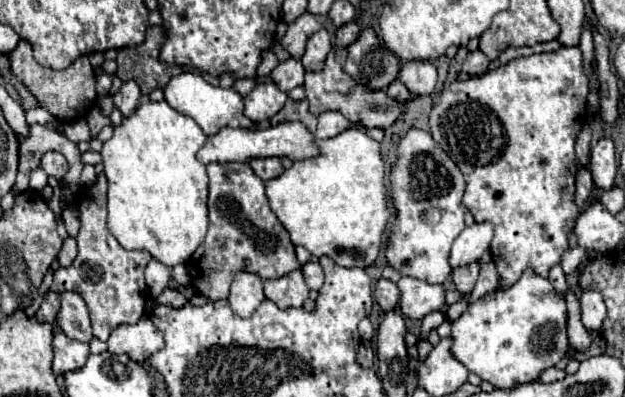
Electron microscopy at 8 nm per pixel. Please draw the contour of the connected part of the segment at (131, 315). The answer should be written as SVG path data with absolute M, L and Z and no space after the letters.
M101 173L97 181L85 189L83 197L77 199L79 213L79 235L77 245L79 253L71 267L57 269L53 275L51 291L75 291L83 297L89 309L93 335L101 341L109 337L109 333L123 323L137 323L145 315L147 301L147 285L145 285L145 265L151 261L147 251L127 251L119 245L119 241L107 229L107 177Z

